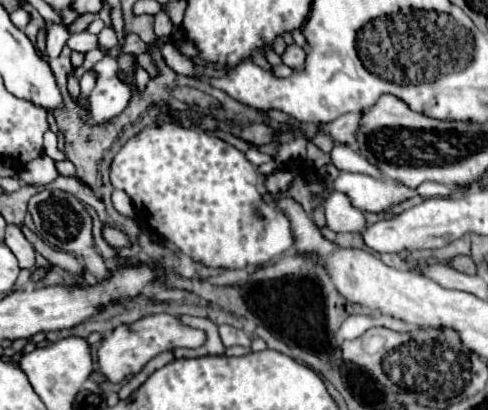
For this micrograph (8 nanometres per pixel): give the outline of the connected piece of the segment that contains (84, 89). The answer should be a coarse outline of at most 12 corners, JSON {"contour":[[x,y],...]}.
{"contour":[[95,73],[81,77],[81,105],[85,105],[85,121],[89,119],[89,95],[95,87]]}

